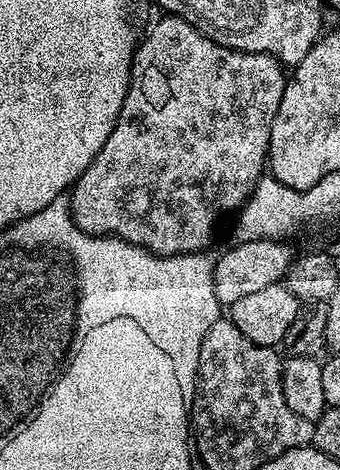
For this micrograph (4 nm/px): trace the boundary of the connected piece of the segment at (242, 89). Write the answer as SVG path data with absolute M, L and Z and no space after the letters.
M161 16L161 21L152 30L143 34L137 44L136 54L132 56L132 78L126 91L126 99L122 103L122 111L106 139L102 143L102 151L94 155L90 167L86 167L75 185L70 190L70 208L72 221L82 232L93 237L121 237L126 243L142 247L148 253L156 253L159 257L173 257L183 253L199 253L207 250L212 236L216 233L216 224L227 213L235 214L252 196L252 188L260 180L266 169L268 144L270 143L270 127L274 127L274 119L278 115L278 103L282 103L282 95L286 84L286 69L276 58L268 53L243 53L237 49L227 49L214 43L206 35L199 33L190 23L180 17Z

